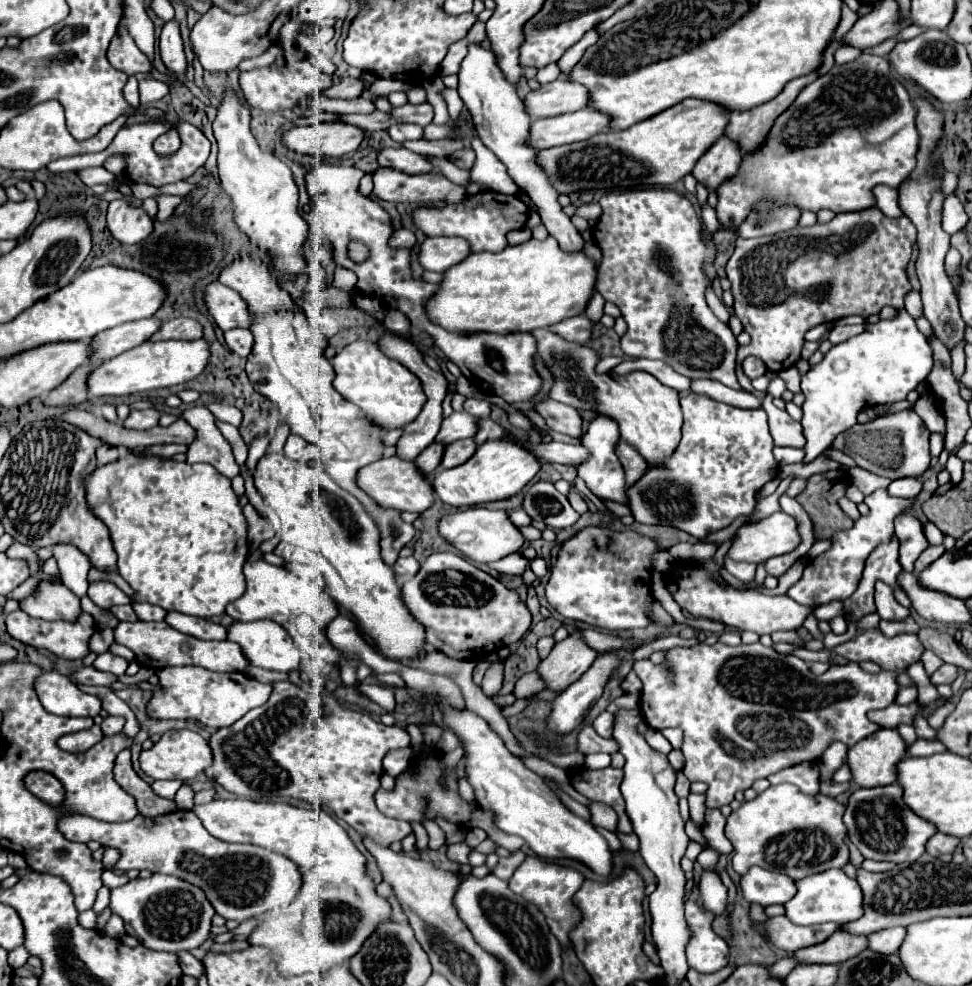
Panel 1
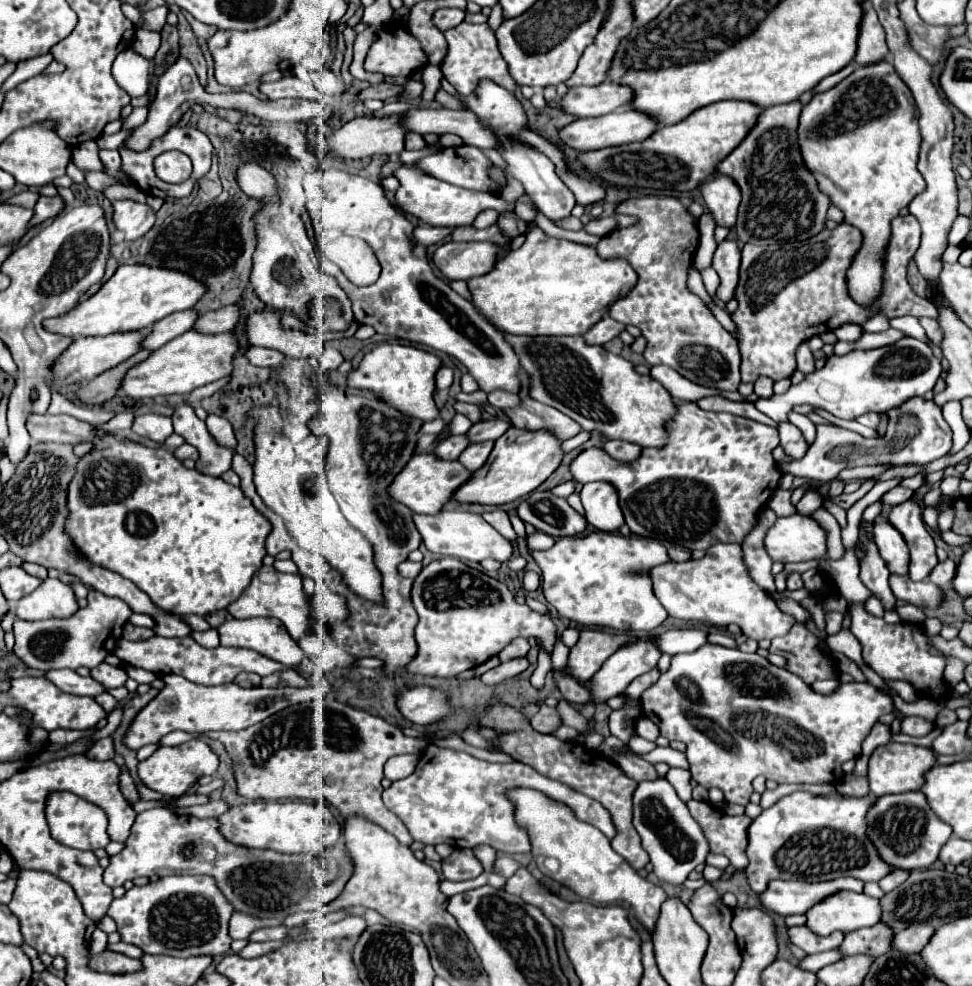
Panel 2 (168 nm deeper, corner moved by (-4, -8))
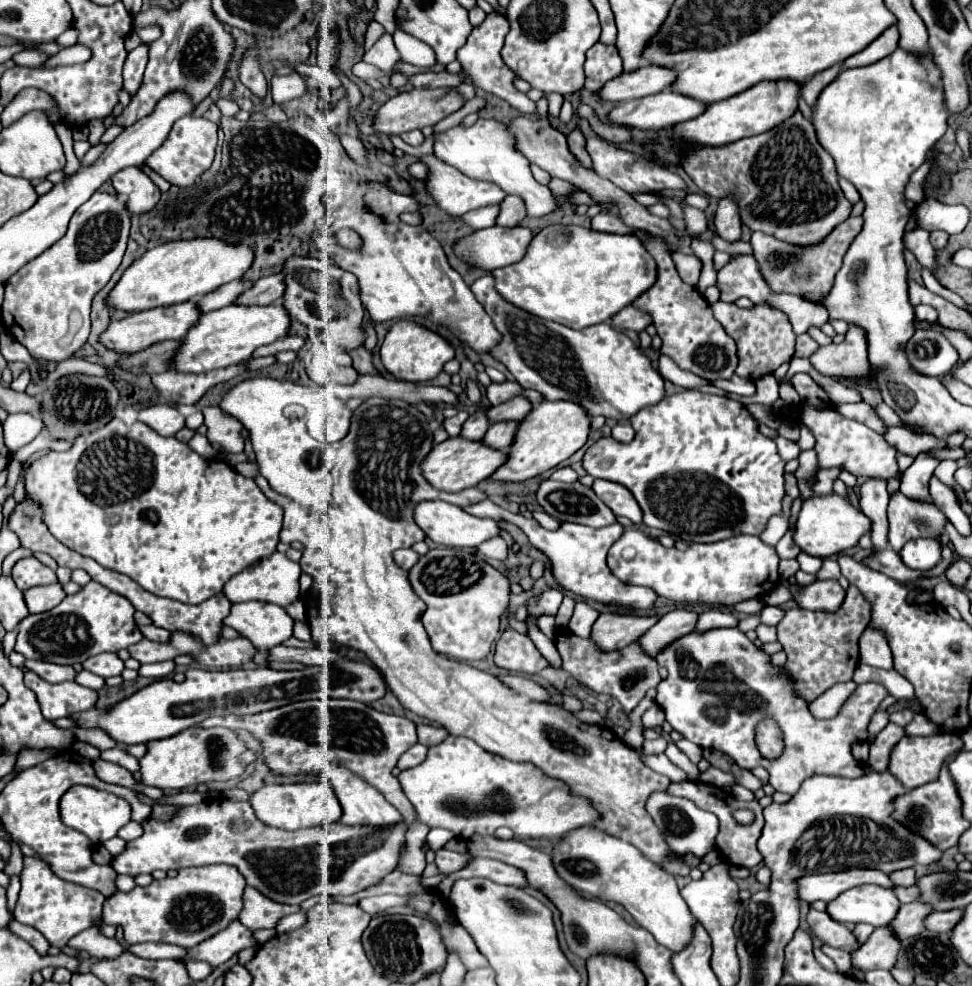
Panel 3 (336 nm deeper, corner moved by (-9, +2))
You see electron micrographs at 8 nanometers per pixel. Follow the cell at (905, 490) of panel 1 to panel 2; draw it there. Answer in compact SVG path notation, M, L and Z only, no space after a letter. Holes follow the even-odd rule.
M892 488L892 490L886 492L882 498L884 498L886 504L896 506L896 504L902 504L902 502L910 500L912 496L914 496L914 490L910 490L910 488Z

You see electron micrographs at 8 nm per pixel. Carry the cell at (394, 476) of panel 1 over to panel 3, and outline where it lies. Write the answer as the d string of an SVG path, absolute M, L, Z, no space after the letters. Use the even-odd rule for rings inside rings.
M457 436L457 438L447 438L445 442L433 446L427 460L423 462L423 474L427 476L427 480L431 480L431 484L435 484L435 488L447 492L459 492L487 480L505 460L507 460L507 452L495 450L483 442Z

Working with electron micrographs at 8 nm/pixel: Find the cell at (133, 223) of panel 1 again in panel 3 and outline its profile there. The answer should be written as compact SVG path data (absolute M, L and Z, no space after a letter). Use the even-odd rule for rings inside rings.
M125 168L119 170L113 178L113 188L117 192L127 192L127 210L131 214L149 212L159 202L159 188L151 182L151 178L141 168Z

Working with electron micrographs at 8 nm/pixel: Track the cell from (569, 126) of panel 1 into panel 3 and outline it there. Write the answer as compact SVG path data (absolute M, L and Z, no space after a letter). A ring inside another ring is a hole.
M663 90L653 96L619 104L611 114L611 122L641 130L663 130L697 118L709 104L683 96L675 90Z

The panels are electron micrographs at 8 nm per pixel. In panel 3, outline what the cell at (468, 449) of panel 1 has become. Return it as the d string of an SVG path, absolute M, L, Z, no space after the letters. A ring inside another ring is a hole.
M497 422L487 430L487 436L483 438L483 442L491 444L491 448L507 450L513 444L517 426L519 426L519 422Z

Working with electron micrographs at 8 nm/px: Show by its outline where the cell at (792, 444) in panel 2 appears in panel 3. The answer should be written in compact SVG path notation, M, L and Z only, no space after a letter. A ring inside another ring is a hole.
M805 450L799 454L799 468L795 472L797 480L799 480L799 490L801 490L801 500L809 500L815 496L813 486L817 482L817 456L815 450Z

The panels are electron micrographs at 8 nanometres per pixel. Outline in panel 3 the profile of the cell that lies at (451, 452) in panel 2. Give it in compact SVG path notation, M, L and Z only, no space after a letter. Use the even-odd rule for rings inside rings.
M479 408L475 414L471 414L467 418L467 422L463 424L461 436L467 436L467 440L481 440L487 432L487 428L491 426L489 418L487 418L487 410Z

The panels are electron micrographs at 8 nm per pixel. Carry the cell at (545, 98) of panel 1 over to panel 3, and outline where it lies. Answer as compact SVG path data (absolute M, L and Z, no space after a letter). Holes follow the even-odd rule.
M649 64L649 66L641 66L635 72L623 72L615 80L611 80L611 84L605 84L599 94L603 100L609 102L635 100L671 88L675 78L677 78L675 70L659 64Z

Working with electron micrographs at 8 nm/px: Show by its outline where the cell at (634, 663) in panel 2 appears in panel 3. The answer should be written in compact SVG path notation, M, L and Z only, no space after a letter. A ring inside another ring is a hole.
M675 608L667 612L641 640L643 648L651 652L651 656L657 656L659 650L663 650L671 640L677 640L679 636L685 636L695 630L699 614L685 608Z

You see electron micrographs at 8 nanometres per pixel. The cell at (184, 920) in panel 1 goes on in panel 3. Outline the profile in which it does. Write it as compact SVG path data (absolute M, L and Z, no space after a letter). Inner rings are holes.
M213 864L179 870L175 878L153 880L153 884L131 892L117 892L103 904L103 920L123 928L125 942L167 942L183 948L193 948L199 942L227 928L241 912L241 896L245 878L235 866Z

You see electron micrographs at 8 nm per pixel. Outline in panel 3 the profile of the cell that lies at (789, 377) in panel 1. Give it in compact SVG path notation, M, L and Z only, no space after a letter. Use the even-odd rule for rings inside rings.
M889 428L885 434L885 440L889 440L889 444L909 456L917 456L923 450L931 450L931 448L945 448L947 440L945 438L937 438L931 434L919 434L907 428Z

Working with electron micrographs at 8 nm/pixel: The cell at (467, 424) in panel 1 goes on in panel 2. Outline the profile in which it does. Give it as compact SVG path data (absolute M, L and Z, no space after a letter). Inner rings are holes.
M492 418L492 420L480 420L476 422L468 432L468 440L474 444L474 442L486 442L486 440L496 440L498 436L502 436L506 430L510 428L510 422L504 422L504 420L498 420L498 418Z

